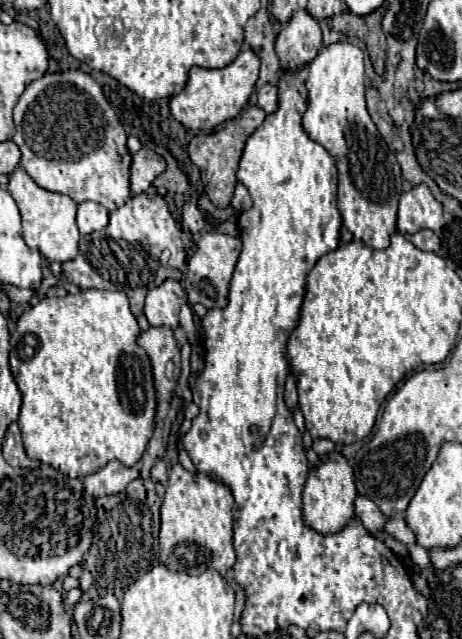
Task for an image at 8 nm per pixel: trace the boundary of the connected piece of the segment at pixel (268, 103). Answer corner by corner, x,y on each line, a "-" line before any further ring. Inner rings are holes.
264,84
262,88
258,88
258,106
266,112
272,114
278,108
278,88
274,84

